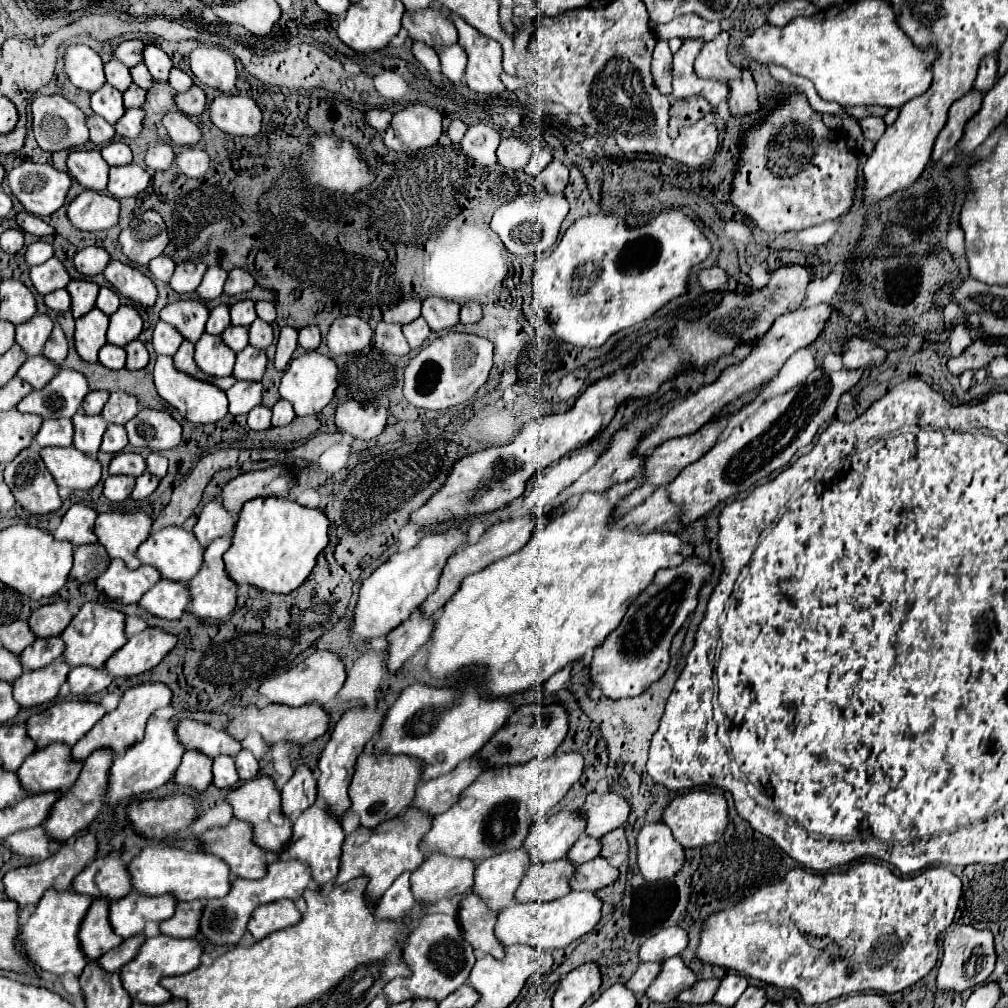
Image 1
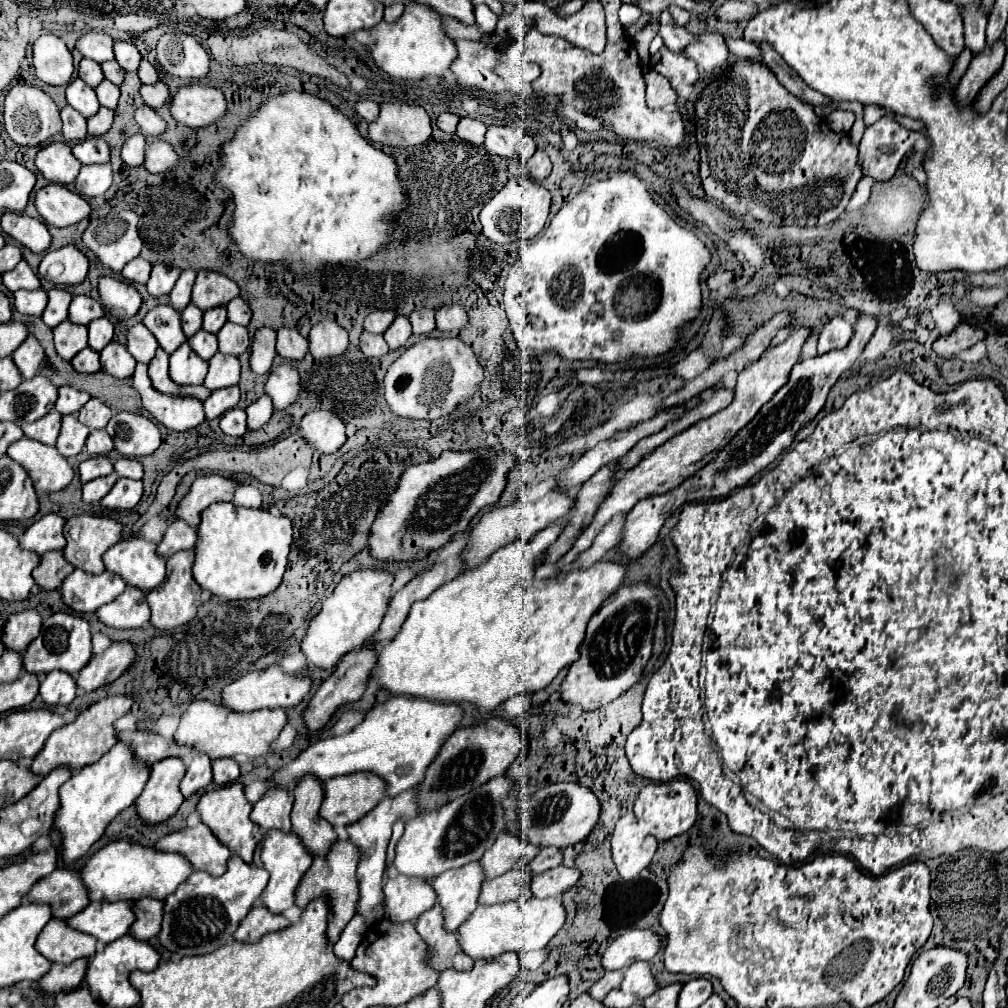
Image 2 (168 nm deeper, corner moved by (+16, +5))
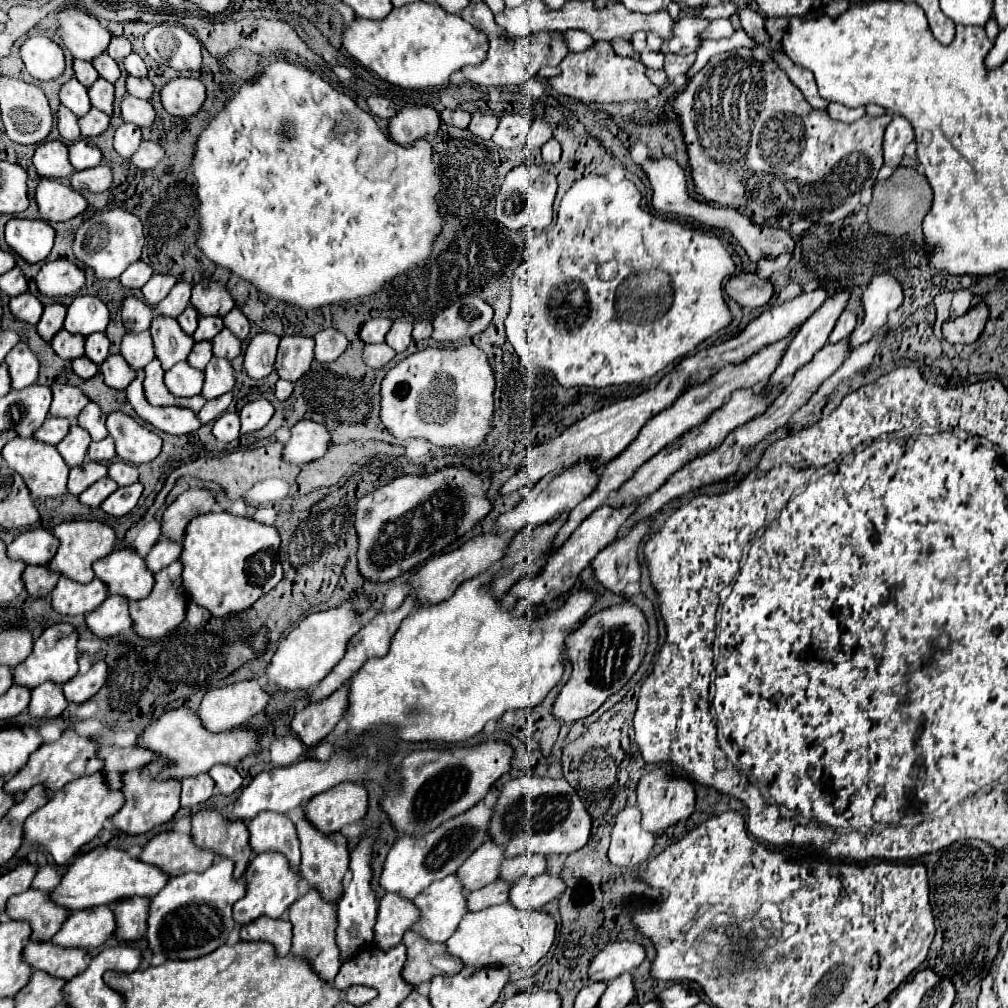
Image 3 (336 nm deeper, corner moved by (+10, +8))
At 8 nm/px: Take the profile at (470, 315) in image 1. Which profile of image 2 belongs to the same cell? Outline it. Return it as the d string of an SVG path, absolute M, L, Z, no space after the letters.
M450 304L436 310L436 328L440 332L462 330L464 326L468 326L468 314L462 304Z

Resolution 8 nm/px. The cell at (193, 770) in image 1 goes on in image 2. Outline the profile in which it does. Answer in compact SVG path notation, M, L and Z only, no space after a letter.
M180 758L160 760L152 766L144 792L136 798L136 812L146 824L160 824L176 814L184 798L180 796L180 776L184 776Z

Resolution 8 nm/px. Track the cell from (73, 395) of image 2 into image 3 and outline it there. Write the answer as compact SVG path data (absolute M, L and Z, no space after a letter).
M52 385L52 405L50 405L50 415L54 417L68 417L76 419L78 413L86 407L90 401L78 387L72 385Z

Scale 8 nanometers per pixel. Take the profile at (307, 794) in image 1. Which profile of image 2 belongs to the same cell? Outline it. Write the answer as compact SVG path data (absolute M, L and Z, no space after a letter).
M266 792L262 800L254 804L250 820L258 824L262 830L276 828L280 832L288 832L292 802L294 798L290 792Z

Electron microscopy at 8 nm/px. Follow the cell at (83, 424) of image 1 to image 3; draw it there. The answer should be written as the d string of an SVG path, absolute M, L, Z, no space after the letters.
M72 423L70 433L56 445L56 449L64 457L68 467L76 467L84 463L88 445L90 445L90 433L86 433L86 429L80 429L78 423Z

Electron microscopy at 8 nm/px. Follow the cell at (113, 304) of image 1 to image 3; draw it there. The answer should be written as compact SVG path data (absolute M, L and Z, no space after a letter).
M78 295L70 307L64 321L64 329L70 333L90 335L94 331L106 331L108 307L92 295Z

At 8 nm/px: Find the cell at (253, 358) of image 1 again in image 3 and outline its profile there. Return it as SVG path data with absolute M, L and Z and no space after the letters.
M212 357L210 363L206 365L206 381L202 395L206 399L216 399L232 389L234 389L234 369L230 361L226 361L224 357L222 359Z

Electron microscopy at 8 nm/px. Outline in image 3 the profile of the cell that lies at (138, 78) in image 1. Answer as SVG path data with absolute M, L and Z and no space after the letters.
M102 53L100 57L96 57L96 59L92 61L92 65L94 65L96 71L100 73L100 77L104 77L106 81L110 81L110 83L116 83L116 81L118 81L118 77L120 77L120 67L118 67L118 63L116 63L108 53Z

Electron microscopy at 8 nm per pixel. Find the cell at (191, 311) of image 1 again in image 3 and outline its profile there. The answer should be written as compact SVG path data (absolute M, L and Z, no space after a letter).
M156 315L150 333L156 347L156 357L162 361L162 369L170 369L178 361L184 361L190 355L190 349L194 345L194 339L186 333L182 333L182 327L174 317L162 317Z

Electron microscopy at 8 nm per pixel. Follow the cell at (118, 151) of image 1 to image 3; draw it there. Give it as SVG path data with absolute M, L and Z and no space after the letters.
M84 139L68 145L68 151L70 151L70 163L74 165L76 171L90 169L102 163L102 151L98 147L88 145Z

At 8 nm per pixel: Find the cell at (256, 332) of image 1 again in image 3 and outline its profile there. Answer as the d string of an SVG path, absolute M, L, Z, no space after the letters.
M222 329L214 339L212 339L212 351L216 357L226 357L226 359L234 359L240 355L242 351L242 341L238 341L238 337L234 337L234 333L230 333L228 329Z

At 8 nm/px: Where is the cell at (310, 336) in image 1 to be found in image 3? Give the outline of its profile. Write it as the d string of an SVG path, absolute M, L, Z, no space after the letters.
M286 335L280 339L276 371L280 379L296 381L302 377L314 361L314 339L302 335Z

